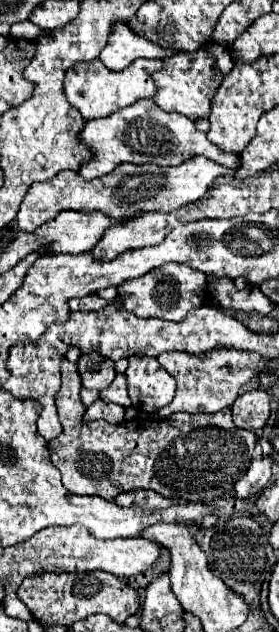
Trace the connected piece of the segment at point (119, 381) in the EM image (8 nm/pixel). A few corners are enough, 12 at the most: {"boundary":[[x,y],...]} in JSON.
{"boundary":[[127,377],[115,381],[101,391],[101,399],[131,407],[127,395]]}

